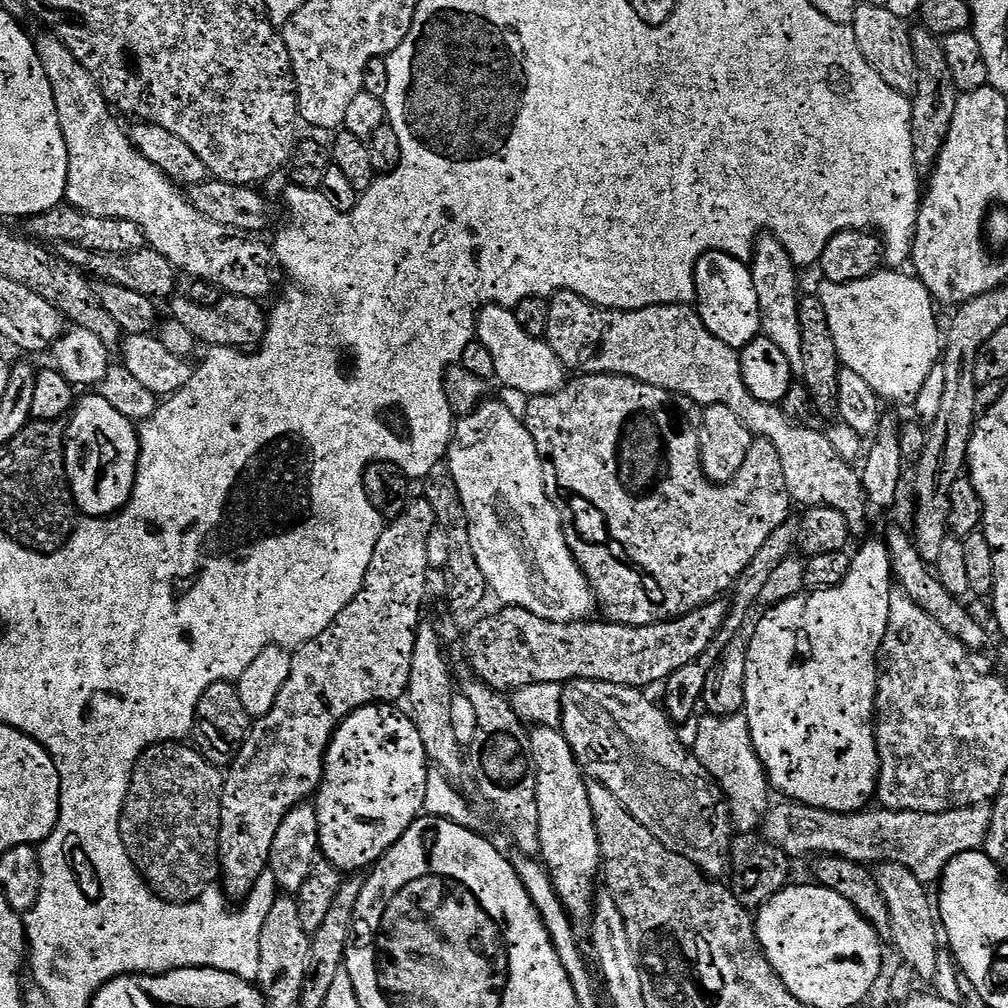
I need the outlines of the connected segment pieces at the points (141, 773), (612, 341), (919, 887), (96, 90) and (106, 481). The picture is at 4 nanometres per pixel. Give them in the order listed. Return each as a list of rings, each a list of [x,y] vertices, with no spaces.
[[[173,742],[170,744],[155,744],[150,746],[138,758],[138,762],[132,771],[130,778],[130,786],[126,794],[126,802],[124,809],[120,815],[120,833],[122,834],[122,842],[126,846],[126,854],[130,854],[130,862],[134,862],[134,866],[140,872],[140,877],[148,883],[149,888],[156,896],[160,896],[166,902],[171,904],[189,904],[194,902],[210,887],[213,887],[221,879],[220,864],[220,846],[219,831],[222,830],[222,798],[225,781],[225,773],[221,771],[217,765],[208,759],[203,751],[200,752],[196,748],[191,748],[188,742]]]
[[[558,292],[547,301],[548,304],[548,345],[558,354],[565,369],[580,368],[581,373],[595,374],[608,372],[612,376],[629,376],[638,382],[646,382],[650,386],[658,386],[662,390],[676,396],[685,395],[705,406],[721,404],[734,410],[753,437],[768,440],[778,450],[782,458],[783,473],[786,474],[788,493],[797,505],[804,504],[805,509],[818,506],[830,506],[838,510],[848,520],[853,533],[860,534],[864,528],[864,519],[868,516],[870,505],[864,493],[864,482],[859,471],[856,472],[849,461],[844,460],[831,445],[830,438],[819,432],[815,426],[799,423],[783,411],[780,406],[758,402],[750,390],[746,390],[746,382],[742,378],[742,366],[737,349],[726,346],[702,322],[700,313],[695,307],[687,304],[663,304],[650,306],[633,312],[619,312],[613,308],[600,308],[590,304],[573,292]]]
[[[882,864],[875,869],[878,890],[882,890],[882,896],[886,898],[886,904],[890,910],[892,926],[890,937],[896,942],[896,948],[905,965],[912,970],[917,977],[920,976],[926,982],[932,982],[938,970],[938,960],[942,953],[942,925],[938,919],[934,900],[928,897],[929,889],[906,866],[897,864]]]
[[[36,36],[34,43],[36,45],[36,53],[42,62],[42,70],[46,70],[46,78],[50,78],[50,86],[54,94],[54,106],[58,110],[58,122],[62,126],[62,138],[66,142],[66,150],[68,151],[68,194],[66,197],[67,203],[73,208],[82,210],[86,214],[94,214],[98,218],[122,218],[125,224],[136,224],[142,231],[144,231],[144,239],[147,247],[157,251],[167,258],[173,267],[181,273],[189,272],[192,276],[197,276],[200,280],[209,280],[212,284],[217,284],[218,287],[224,288],[225,293],[234,296],[245,296],[251,300],[263,301],[264,296],[268,296],[272,291],[277,291],[276,283],[282,280],[282,269],[276,260],[276,253],[273,245],[268,244],[263,239],[263,235],[247,232],[246,230],[238,230],[234,226],[222,226],[222,222],[210,222],[210,218],[206,218],[206,214],[200,214],[198,210],[192,205],[192,201],[188,199],[187,195],[177,185],[173,184],[168,179],[168,175],[162,170],[158,170],[158,166],[151,164],[142,153],[136,149],[136,145],[132,143],[131,135],[123,128],[118,121],[112,117],[110,109],[110,102],[102,94],[102,90],[98,86],[96,79],[90,74],[90,70],[86,70],[86,66],[82,66],[82,62],[78,62],[78,58],[74,58],[74,54],[65,46],[63,39],[57,36]]]
[[[92,394],[77,406],[72,421],[66,424],[64,461],[72,495],[76,497],[77,509],[88,518],[115,516],[128,505],[136,482],[136,468],[140,464],[140,437],[137,425],[118,414],[118,410],[114,410],[114,406],[106,402],[106,398]]]

